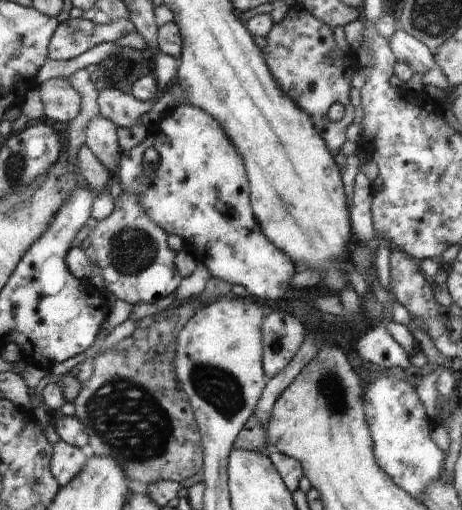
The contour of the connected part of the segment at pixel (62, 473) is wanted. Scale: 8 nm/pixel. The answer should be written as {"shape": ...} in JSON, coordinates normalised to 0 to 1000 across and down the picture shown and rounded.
{"shape":[[[128,863],[117,871],[117,935],[134,955],[147,951],[186,912],[193,900],[193,884],[147,873],[141,865]]]}

